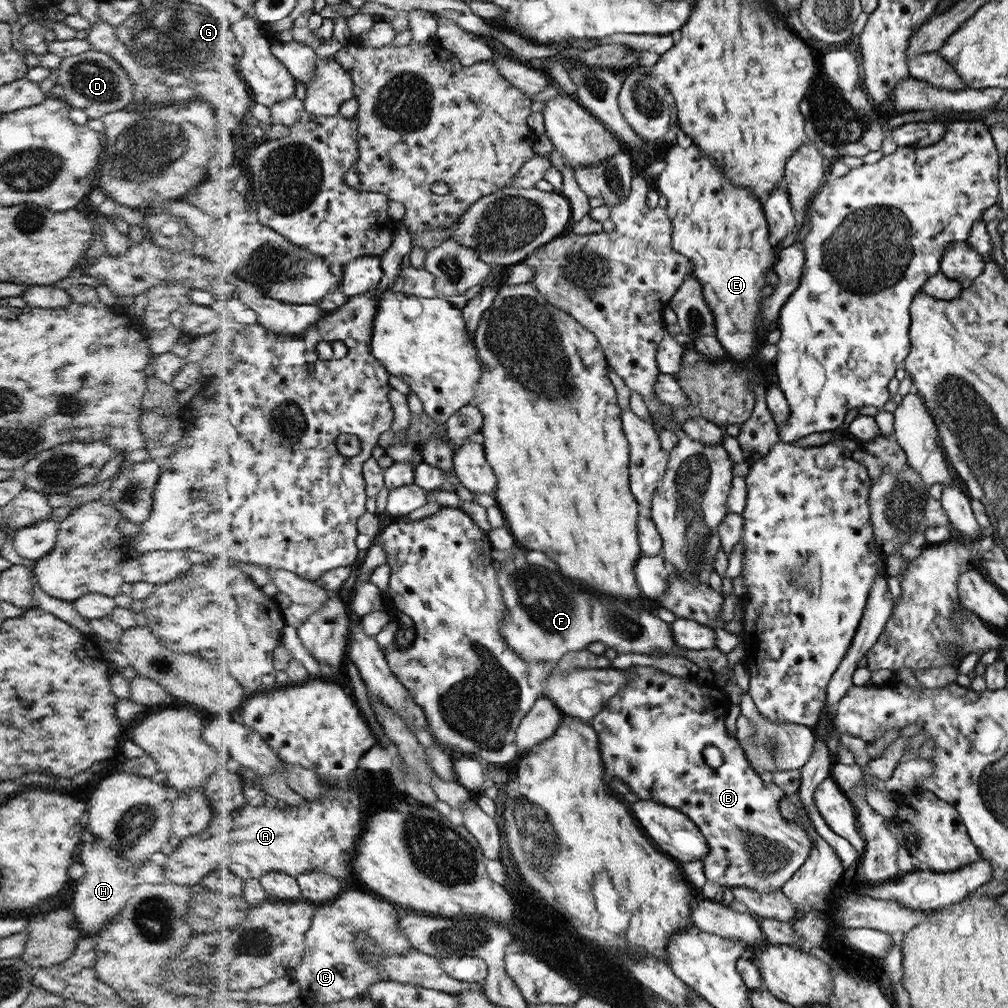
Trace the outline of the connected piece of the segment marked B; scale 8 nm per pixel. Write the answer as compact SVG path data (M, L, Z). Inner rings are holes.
M636 666L636 668L632 667L632 669L628 669L628 672L631 674L629 674L626 687L620 687L618 693L608 700L608 703L602 708L602 711L590 720L593 727L597 729L598 736L600 737L601 757L605 761L606 772L624 778L624 782L632 788L632 792L636 792L642 800L654 800L670 808L677 808L697 823L697 827L705 835L709 843L709 855L702 861L704 874L708 880L717 882L723 888L746 887L758 892L778 891L778 889L782 888L786 882L789 882L794 874L804 866L806 859L812 854L814 841L813 837L806 832L806 828L802 828L800 824L789 821L782 816L780 813L780 800L785 797L784 791L775 783L764 786L764 782L758 780L758 773L754 771L750 764L749 757L746 756L745 749L741 747L740 741L736 736L729 734L728 719L735 712L735 707L732 705L730 697L726 695L723 688L719 688L715 684L696 683L694 676L674 676L670 673L660 671L660 669L647 666L644 666L644 668L640 668L640 666ZM706 746L716 746L716 748L720 749L723 764L718 768L712 768L704 760L703 750Z

